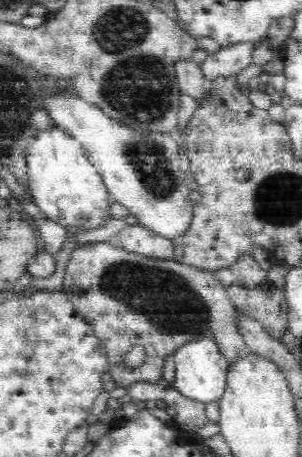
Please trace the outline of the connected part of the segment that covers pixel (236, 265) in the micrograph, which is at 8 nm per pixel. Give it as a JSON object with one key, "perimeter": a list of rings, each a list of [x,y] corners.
{"perimeter":[[[247,251],[239,253],[231,265],[213,269],[213,275],[226,287],[233,283],[241,283],[247,287],[266,284],[266,271]]]}

